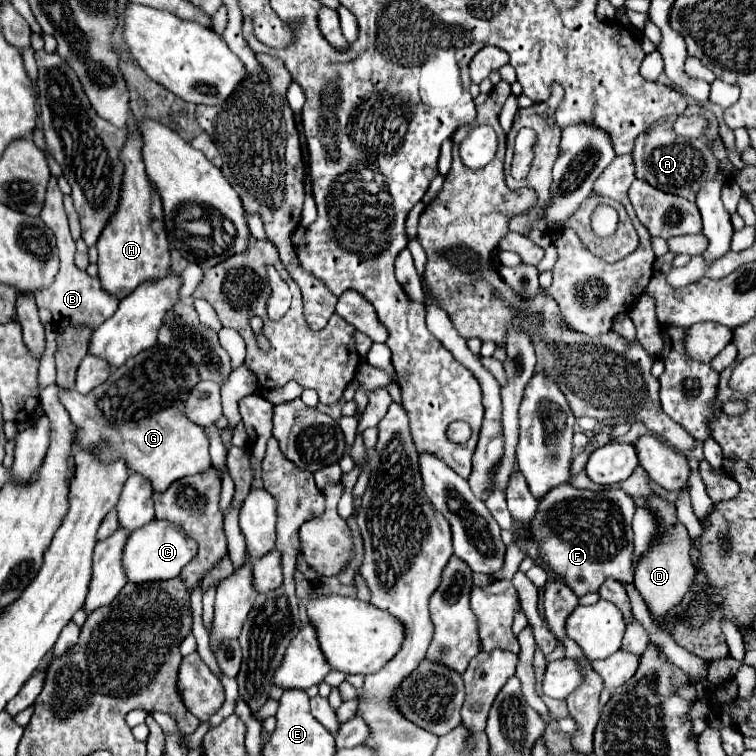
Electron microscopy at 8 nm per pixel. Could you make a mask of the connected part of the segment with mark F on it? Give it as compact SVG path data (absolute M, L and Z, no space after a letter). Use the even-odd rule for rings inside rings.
M561 483L539 501L539 511L533 519L533 537L541 541L541 553L545 553L549 569L557 569L565 584L581 597L597 591L607 577L619 579L621 583L633 581L633 513L635 503L623 489L589 491Z

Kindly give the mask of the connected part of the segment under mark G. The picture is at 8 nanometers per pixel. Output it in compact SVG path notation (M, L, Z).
M153 345L139 355L131 357L121 365L121 369L115 369L107 381L87 395L81 395L71 389L59 387L59 401L71 415L73 423L79 427L77 445L89 447L97 451L97 455L103 461L113 461L117 457L123 457L131 471L141 473L153 483L155 491L165 491L173 481L191 475L191 473L205 473L211 467L209 457L209 437L205 433L205 427L193 423L185 415L185 401L189 397L189 391L199 383L199 371L189 361L189 357L173 345Z

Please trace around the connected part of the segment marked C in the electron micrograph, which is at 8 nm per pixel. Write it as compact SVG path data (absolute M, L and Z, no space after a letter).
M153 519L149 525L143 525L141 529L135 529L125 545L123 553L123 565L127 571L127 579L133 583L143 581L163 581L173 579L181 573L181 569L197 555L197 541L185 537L181 529L173 529L169 521Z

